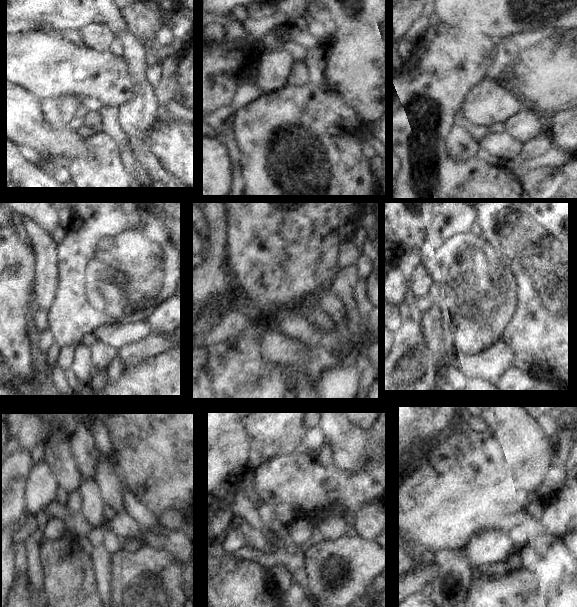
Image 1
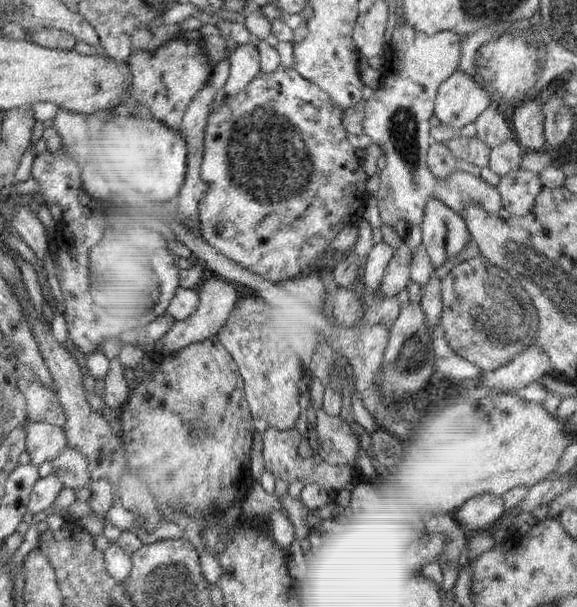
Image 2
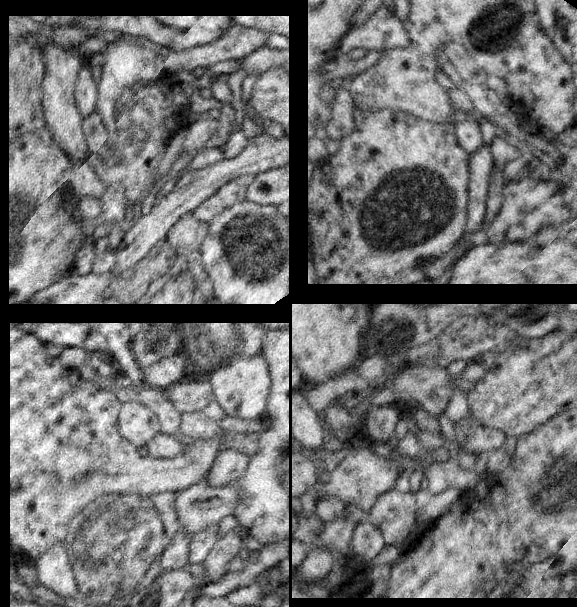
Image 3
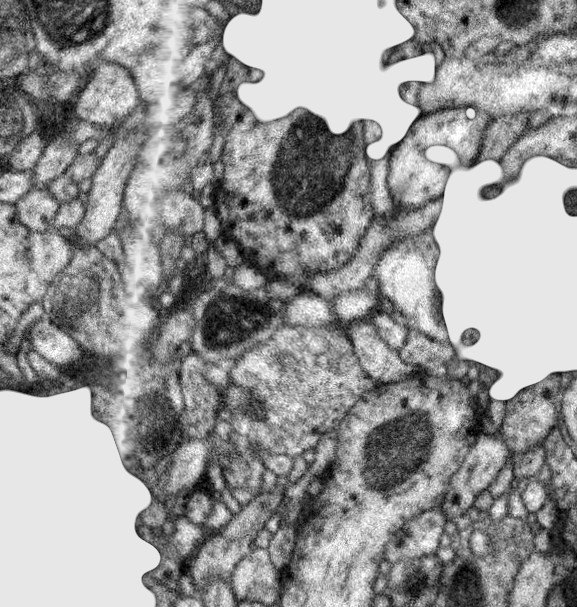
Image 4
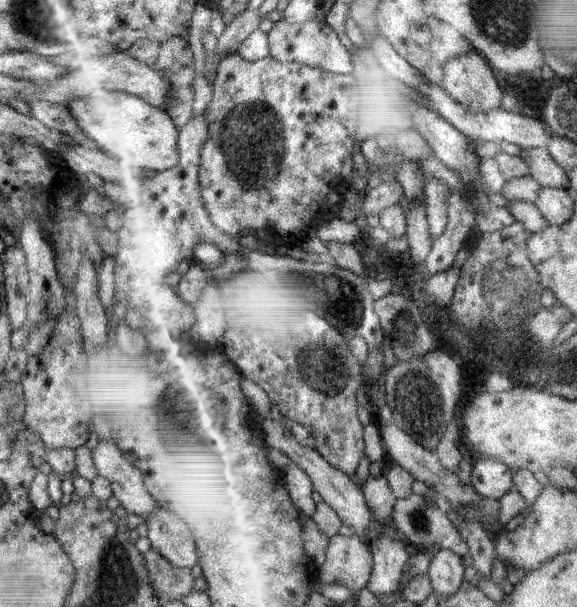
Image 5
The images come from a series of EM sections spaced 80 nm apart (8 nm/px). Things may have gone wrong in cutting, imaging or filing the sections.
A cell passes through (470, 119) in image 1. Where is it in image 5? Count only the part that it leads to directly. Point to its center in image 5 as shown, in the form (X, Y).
(470, 79)

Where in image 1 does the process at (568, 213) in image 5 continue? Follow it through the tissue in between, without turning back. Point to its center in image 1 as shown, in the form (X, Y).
(543, 184)

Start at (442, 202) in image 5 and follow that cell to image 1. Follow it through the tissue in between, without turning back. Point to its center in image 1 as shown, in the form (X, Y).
(460, 145)

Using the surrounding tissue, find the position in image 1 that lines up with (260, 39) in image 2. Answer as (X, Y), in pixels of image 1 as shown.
(286, 49)

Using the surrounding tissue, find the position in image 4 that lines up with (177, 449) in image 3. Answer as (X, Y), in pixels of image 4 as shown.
(86, 200)

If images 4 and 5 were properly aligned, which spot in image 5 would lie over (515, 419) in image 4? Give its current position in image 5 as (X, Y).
(68, 416)

